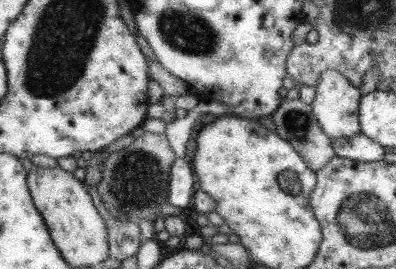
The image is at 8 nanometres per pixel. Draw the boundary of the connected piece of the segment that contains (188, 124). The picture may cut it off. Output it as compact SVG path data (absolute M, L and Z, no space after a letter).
M200 102L184 118L166 118L166 138L177 158L186 156L186 144L193 135L192 128L196 124L196 119L200 119L206 112L223 116L229 114L231 110L227 104L220 102L208 102L206 105Z

